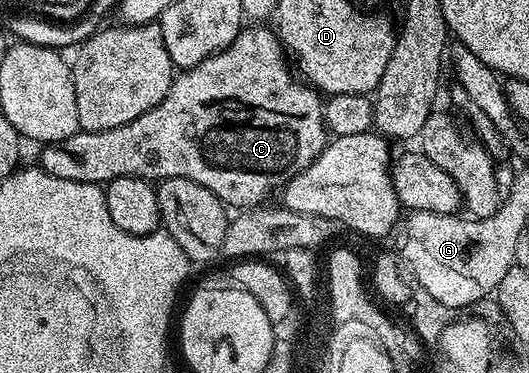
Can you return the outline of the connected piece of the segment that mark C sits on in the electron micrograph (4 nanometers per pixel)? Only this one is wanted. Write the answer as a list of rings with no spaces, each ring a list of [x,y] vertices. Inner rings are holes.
[[[264,27],[241,28],[230,47],[207,57],[193,69],[185,69],[173,76],[166,99],[150,111],[138,115],[138,119],[122,127],[89,133],[81,131],[70,135],[70,139],[65,141],[45,144],[41,148],[44,150],[40,153],[39,168],[50,175],[58,175],[58,179],[74,179],[95,185],[119,177],[142,177],[153,183],[168,177],[181,177],[202,183],[202,187],[209,189],[219,201],[233,210],[247,211],[263,206],[267,202],[264,200],[275,189],[276,192],[283,190],[290,179],[306,171],[306,167],[318,159],[330,140],[330,134],[324,120],[321,94],[290,68],[279,36],[271,28],[260,28]]]

